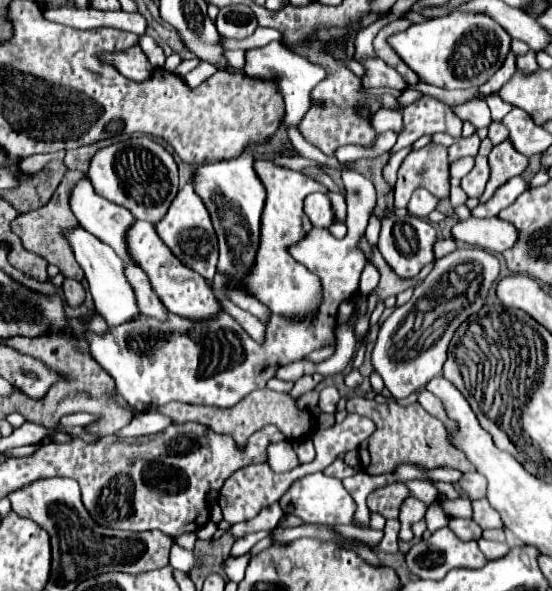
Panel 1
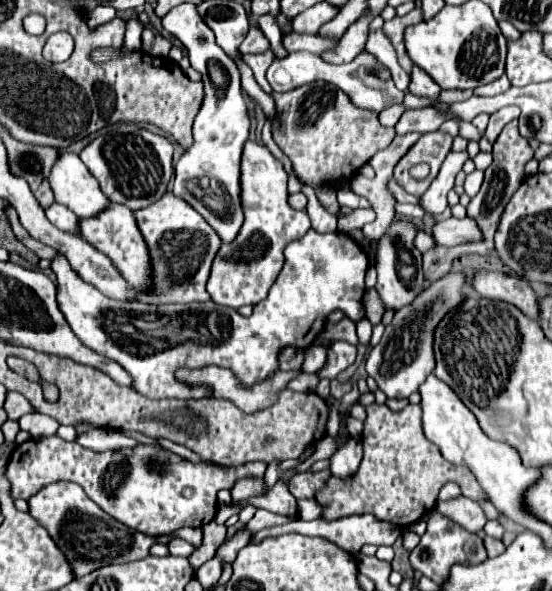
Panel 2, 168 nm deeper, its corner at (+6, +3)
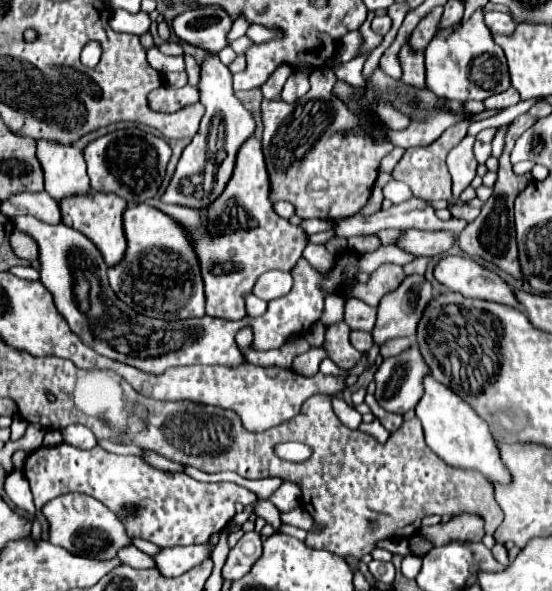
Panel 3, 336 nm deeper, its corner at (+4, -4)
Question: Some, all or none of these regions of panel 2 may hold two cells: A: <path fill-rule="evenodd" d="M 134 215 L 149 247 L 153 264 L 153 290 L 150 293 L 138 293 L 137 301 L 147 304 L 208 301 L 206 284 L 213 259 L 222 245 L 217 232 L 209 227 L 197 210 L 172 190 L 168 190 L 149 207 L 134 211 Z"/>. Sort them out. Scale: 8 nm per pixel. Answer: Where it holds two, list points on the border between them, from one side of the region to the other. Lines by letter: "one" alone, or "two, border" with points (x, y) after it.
A: one

